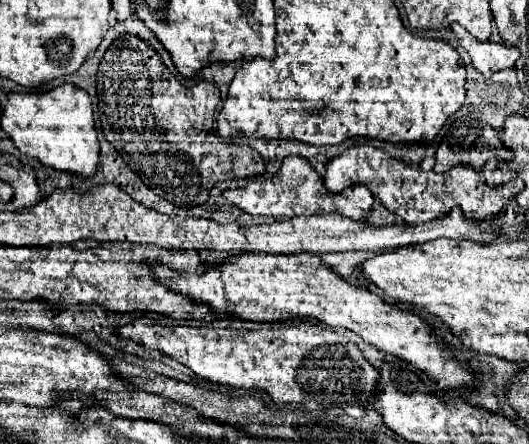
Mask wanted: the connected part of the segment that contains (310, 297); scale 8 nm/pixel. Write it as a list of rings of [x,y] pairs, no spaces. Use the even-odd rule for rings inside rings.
[[[239,254],[225,262],[213,264],[201,274],[185,274],[167,266],[155,264],[151,272],[173,292],[181,292],[195,302],[209,304],[219,314],[231,314],[245,320],[273,322],[291,316],[307,316],[321,320],[333,328],[347,328],[361,336],[367,344],[407,360],[411,366],[423,370],[439,388],[473,386],[473,374],[463,368],[439,342],[431,336],[431,328],[413,312],[401,310],[381,296],[357,288],[337,276],[317,254]]]

